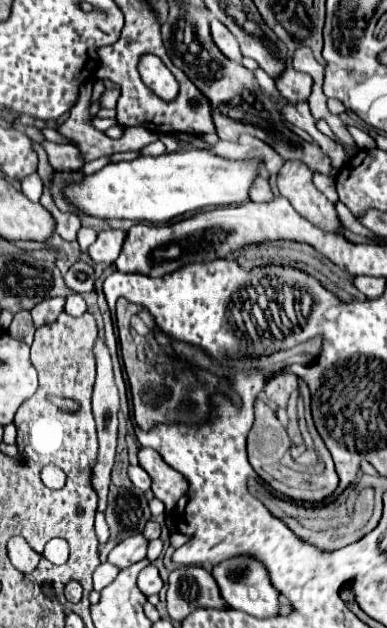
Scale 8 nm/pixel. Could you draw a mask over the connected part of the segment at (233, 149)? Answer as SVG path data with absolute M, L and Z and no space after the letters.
M241 135L237 141L219 141L215 147L211 147L211 153L215 153L217 157L225 157L225 159L235 159L235 161L243 161L243 159L263 159L267 165L267 171L271 175L275 175L281 165L285 163L279 153L275 153L275 149L271 149L267 143L251 137L251 135Z

